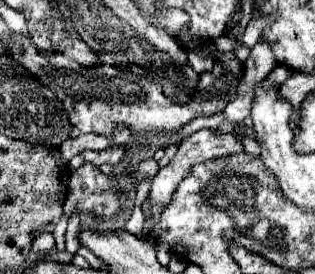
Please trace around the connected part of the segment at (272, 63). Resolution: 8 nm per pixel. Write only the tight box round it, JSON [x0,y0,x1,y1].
[229,38,279,106]

